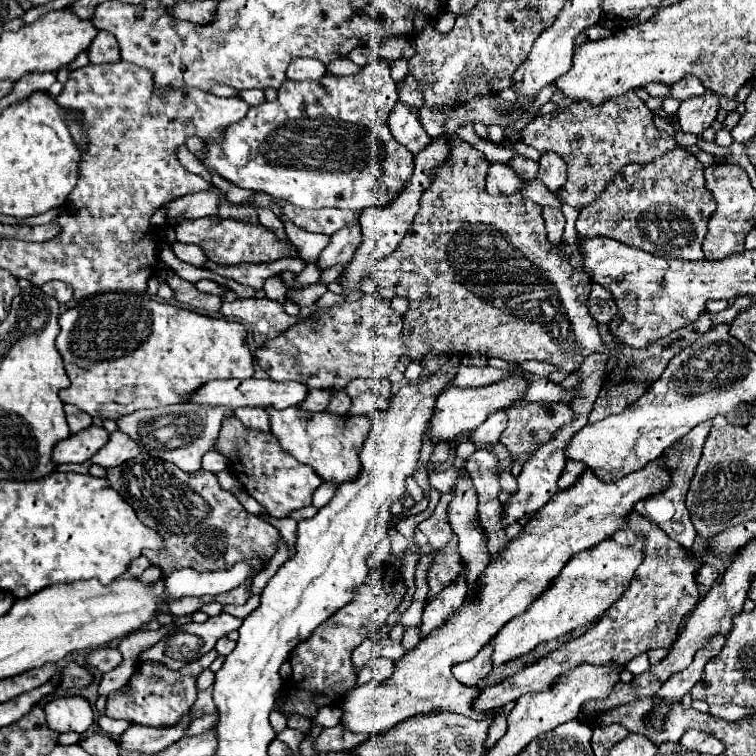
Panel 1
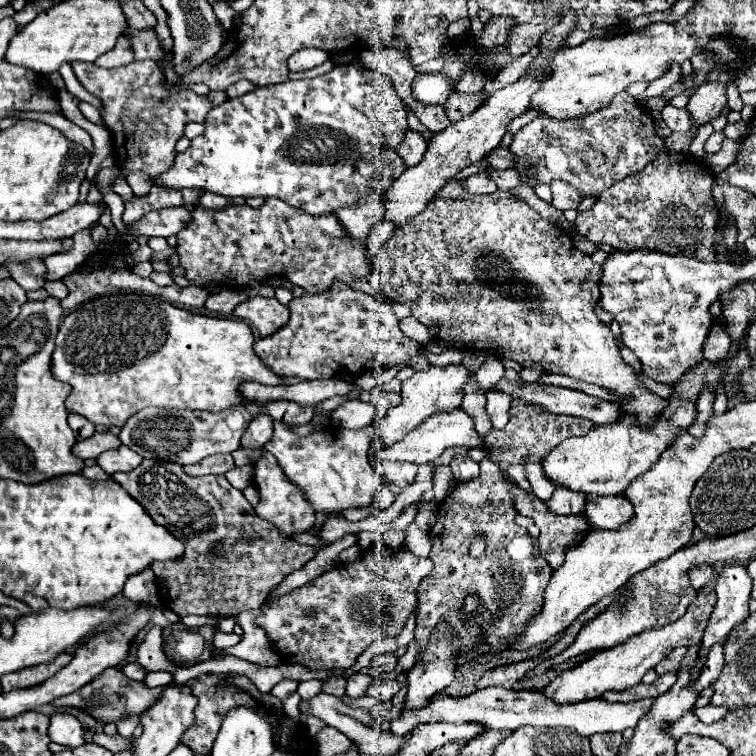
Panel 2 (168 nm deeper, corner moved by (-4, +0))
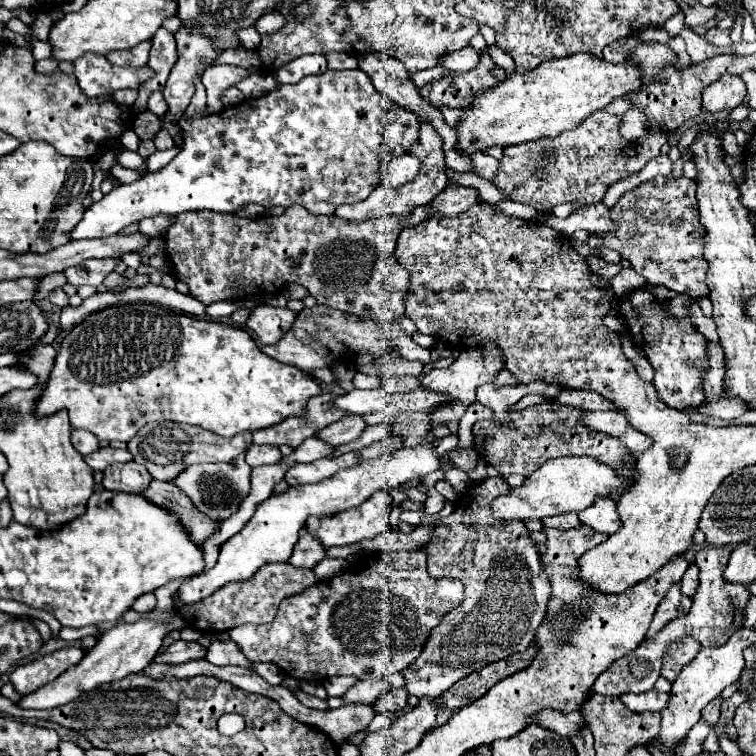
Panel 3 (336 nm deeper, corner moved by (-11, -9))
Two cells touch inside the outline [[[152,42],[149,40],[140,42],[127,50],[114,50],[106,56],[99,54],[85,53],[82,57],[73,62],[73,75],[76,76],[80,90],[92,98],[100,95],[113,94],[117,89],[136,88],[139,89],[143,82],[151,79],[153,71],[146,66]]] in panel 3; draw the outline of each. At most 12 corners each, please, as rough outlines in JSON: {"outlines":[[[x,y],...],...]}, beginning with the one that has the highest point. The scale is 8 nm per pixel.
{"outlines":[[[152,42],[106,55],[114,66],[139,69],[146,66]],[[83,54],[72,65],[80,90],[92,98],[139,89],[153,75]]]}

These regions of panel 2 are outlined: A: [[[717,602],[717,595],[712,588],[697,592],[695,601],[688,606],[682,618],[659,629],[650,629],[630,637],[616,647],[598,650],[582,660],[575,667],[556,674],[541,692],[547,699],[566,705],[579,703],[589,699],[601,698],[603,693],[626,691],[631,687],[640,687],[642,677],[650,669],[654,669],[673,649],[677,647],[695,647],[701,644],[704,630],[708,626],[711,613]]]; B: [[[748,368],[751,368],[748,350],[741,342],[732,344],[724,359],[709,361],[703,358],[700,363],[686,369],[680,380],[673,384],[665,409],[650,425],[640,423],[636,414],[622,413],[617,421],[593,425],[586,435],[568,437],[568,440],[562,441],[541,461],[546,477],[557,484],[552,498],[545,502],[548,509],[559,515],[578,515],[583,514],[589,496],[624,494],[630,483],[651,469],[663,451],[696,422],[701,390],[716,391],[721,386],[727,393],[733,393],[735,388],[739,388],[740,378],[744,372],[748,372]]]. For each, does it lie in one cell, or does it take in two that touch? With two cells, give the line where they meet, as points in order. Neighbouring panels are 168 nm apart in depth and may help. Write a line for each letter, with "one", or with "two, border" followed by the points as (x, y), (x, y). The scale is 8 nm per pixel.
A: one
B: two, border (557, 486), (563, 485), (574, 490), (582, 490), (588, 496)

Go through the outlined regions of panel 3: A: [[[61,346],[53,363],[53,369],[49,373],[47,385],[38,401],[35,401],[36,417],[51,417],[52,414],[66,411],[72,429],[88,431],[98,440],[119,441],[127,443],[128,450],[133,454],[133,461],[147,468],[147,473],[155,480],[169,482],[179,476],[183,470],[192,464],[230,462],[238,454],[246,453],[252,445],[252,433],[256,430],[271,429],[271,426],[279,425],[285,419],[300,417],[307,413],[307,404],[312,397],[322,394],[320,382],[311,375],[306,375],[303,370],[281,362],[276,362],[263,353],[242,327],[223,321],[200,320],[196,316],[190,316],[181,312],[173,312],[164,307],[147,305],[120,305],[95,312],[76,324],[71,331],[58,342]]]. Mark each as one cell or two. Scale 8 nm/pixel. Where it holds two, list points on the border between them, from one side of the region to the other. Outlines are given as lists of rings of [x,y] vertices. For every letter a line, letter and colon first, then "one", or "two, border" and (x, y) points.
A: two, border (251, 433), (245, 430), (225, 436), (199, 425), (163, 419), (146, 423), (127, 443)

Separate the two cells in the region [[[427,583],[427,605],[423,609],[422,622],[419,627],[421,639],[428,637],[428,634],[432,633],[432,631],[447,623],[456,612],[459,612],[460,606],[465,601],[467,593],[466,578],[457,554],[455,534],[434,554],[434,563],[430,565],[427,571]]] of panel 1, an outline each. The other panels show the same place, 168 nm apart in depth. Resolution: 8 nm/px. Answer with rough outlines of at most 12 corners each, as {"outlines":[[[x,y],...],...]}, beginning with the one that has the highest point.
{"outlines":[[[456,536],[434,554],[427,571],[426,604],[450,585],[463,567]],[[464,572],[423,609],[421,639],[459,612],[467,593]]]}

